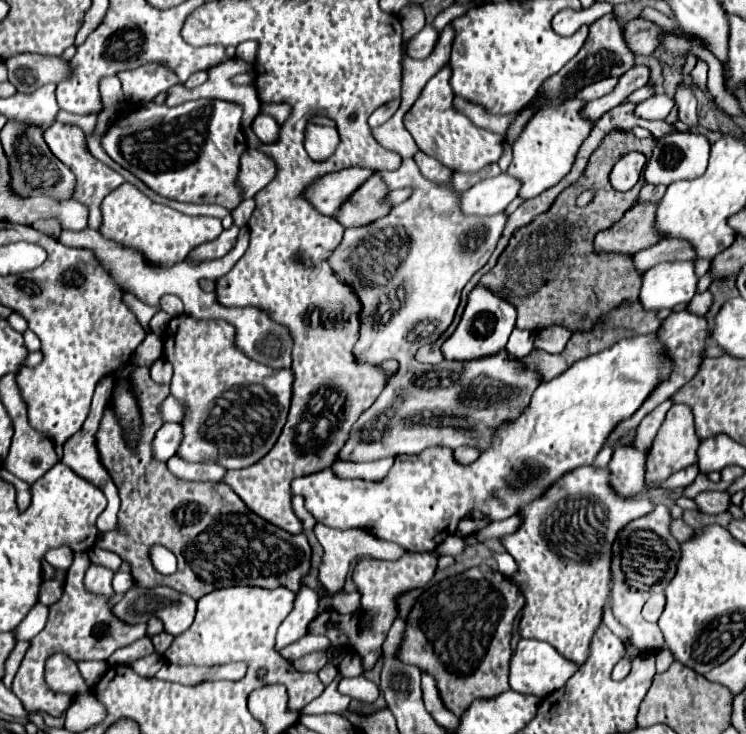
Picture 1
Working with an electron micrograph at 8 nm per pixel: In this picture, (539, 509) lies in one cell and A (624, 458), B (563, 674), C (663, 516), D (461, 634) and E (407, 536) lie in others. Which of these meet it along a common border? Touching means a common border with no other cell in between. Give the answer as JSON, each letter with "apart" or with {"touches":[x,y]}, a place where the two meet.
{"A":{"touches":[616,491]},"B":{"touches":[553,647]},"C":{"touches":[612,548]},"D":{"touches":[521,592]},"E":{"touches":[551,484]}}

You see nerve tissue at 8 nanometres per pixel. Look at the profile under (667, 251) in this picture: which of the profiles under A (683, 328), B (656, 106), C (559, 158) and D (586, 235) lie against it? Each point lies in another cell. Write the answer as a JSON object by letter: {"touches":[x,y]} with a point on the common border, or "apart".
{"A":"apart","B":"apart","C":"apart","D":{"touches":[635,266]}}

